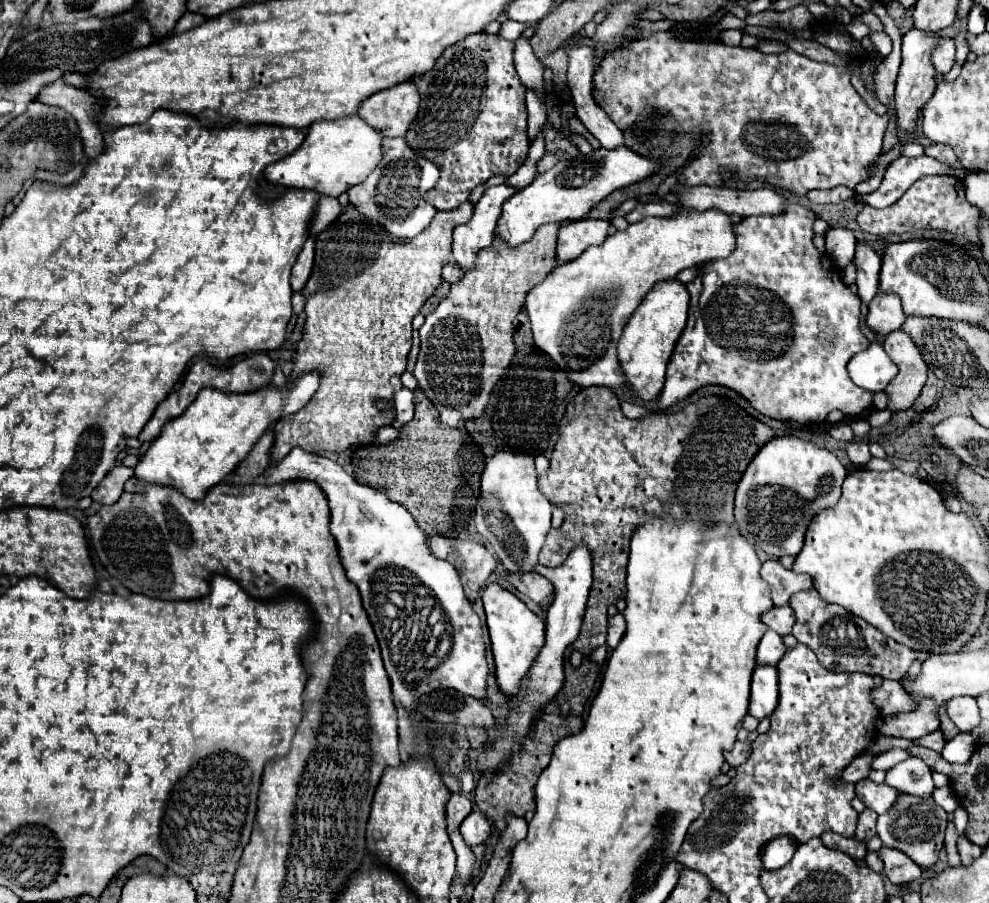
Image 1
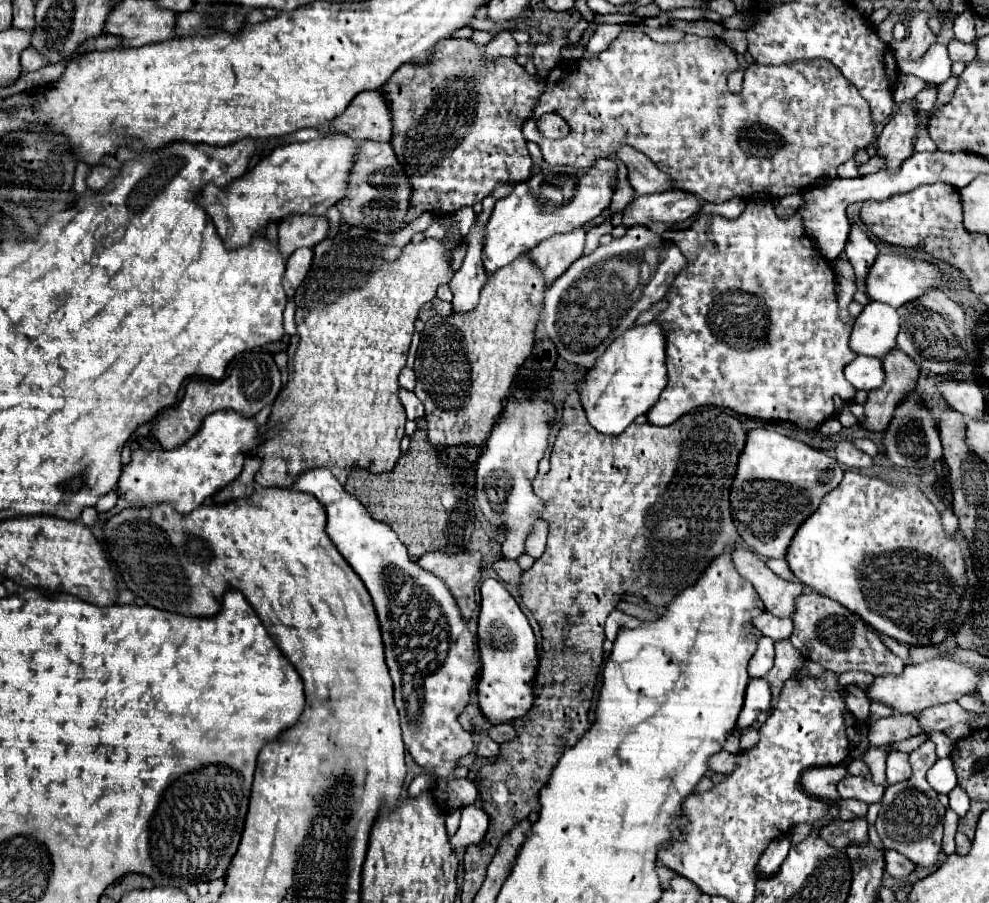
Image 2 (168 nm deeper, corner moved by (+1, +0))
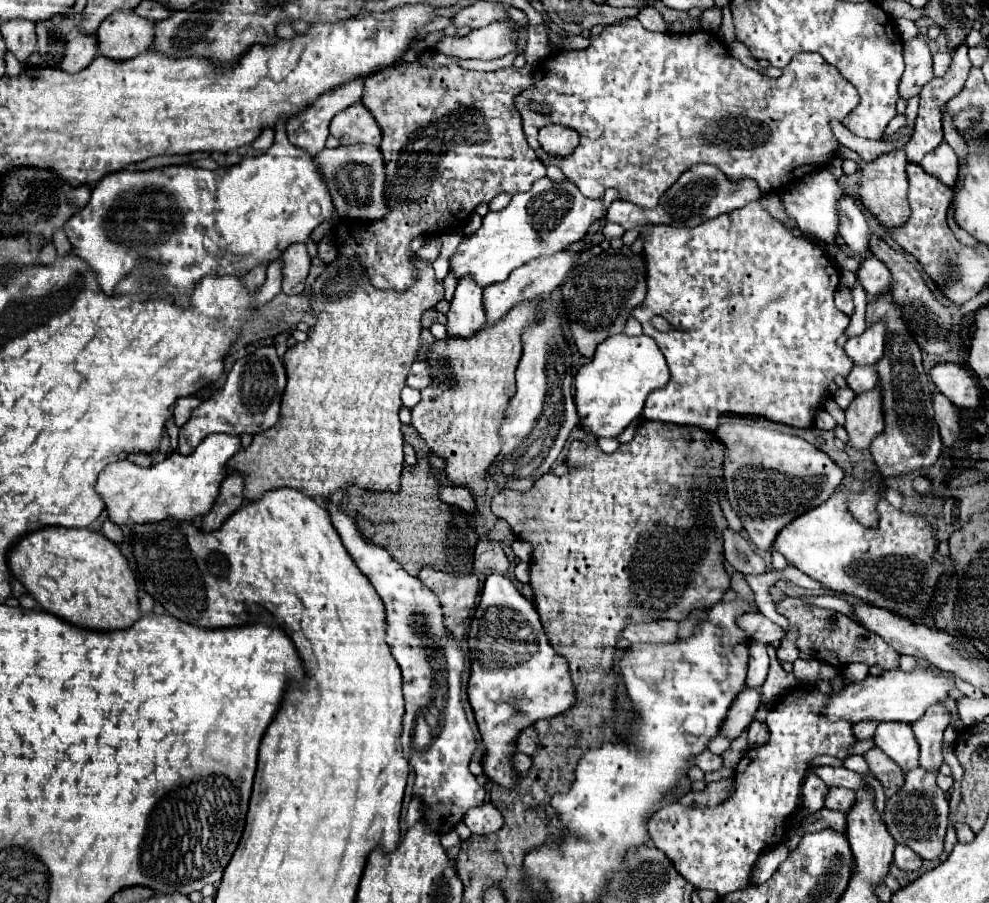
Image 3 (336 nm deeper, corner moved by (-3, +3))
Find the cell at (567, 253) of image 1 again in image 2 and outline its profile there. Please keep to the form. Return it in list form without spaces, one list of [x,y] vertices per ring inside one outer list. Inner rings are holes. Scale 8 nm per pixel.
[[[577,227],[569,233],[553,235],[545,241],[541,241],[533,249],[533,261],[537,267],[541,267],[547,285],[551,285],[565,269],[583,255],[585,247],[585,229]]]

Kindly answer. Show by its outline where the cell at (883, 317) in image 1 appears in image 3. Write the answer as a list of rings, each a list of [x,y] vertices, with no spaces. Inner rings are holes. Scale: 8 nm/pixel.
[[[873,324],[861,336],[847,340],[845,354],[853,360],[855,366],[869,366],[883,356],[883,348],[885,348],[885,326]]]

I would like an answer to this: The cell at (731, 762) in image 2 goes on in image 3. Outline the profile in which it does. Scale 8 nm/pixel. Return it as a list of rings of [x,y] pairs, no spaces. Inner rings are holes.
[[[703,750],[701,754],[697,754],[693,758],[693,764],[697,768],[701,768],[703,772],[715,772],[715,770],[719,770],[723,766],[723,760],[721,760],[721,756],[717,756],[717,754],[709,752],[709,750]]]

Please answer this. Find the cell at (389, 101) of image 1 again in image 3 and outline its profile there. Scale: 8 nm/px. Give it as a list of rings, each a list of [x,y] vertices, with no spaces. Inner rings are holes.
[[[353,104],[347,110],[339,112],[329,126],[329,132],[343,144],[375,144],[381,142],[381,130],[373,116],[363,108],[363,104]]]

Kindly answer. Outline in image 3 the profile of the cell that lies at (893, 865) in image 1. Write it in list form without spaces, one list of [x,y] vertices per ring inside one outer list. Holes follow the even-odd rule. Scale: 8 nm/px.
[[[897,846],[893,858],[895,858],[897,868],[901,868],[901,870],[905,870],[905,872],[919,870],[919,866],[921,866],[921,862],[923,862],[909,846]]]

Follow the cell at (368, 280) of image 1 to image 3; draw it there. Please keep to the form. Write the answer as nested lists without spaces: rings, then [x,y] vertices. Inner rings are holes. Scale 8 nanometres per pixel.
[[[337,256],[335,262],[325,266],[311,294],[317,324],[309,330],[307,342],[295,344],[283,356],[287,386],[281,402],[281,418],[275,428],[255,436],[249,450],[239,450],[227,462],[229,470],[245,476],[245,500],[259,500],[267,490],[275,488],[297,488],[315,500],[331,498],[337,490],[345,488],[345,484],[373,492],[399,490],[399,476],[403,470],[399,394],[421,348],[421,314],[443,298],[443,284],[435,282],[433,268],[425,266],[419,256],[413,256],[413,262],[417,268],[417,282],[407,292],[371,286],[357,260]]]

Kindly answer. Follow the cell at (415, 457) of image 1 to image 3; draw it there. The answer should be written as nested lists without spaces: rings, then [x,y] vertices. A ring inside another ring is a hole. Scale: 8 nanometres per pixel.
[[[419,456],[415,466],[403,468],[401,490],[397,494],[369,492],[357,486],[347,486],[341,510],[355,520],[365,540],[385,548],[411,576],[417,576],[423,566],[457,576],[471,574],[477,532],[469,528],[465,516],[459,510],[439,500],[437,486],[439,482],[431,474],[427,456]]]

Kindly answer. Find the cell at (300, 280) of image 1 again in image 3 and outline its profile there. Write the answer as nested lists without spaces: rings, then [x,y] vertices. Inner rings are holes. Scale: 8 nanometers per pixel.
[[[305,244],[289,246],[281,256],[281,272],[283,272],[283,292],[287,296],[301,294],[305,288],[305,278],[309,274],[309,254]]]

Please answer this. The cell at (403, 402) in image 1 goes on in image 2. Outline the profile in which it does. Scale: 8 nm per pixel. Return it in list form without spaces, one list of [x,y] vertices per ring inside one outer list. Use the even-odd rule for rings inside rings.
[[[401,389],[399,391],[399,399],[405,407],[405,413],[407,413],[407,419],[417,419],[417,417],[423,417],[423,403],[415,397],[413,391],[407,391],[407,389]]]

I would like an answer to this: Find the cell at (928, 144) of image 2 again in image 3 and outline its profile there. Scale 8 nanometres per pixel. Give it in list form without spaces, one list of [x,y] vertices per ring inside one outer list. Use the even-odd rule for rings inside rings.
[[[961,44],[955,52],[953,52],[953,62],[949,66],[949,70],[945,72],[945,76],[941,78],[933,78],[931,82],[927,82],[919,94],[919,116],[917,116],[917,122],[915,122],[915,132],[911,136],[911,140],[905,144],[905,154],[907,154],[907,160],[909,162],[921,162],[921,158],[925,154],[929,154],[933,148],[937,148],[941,142],[943,142],[943,126],[941,126],[941,120],[943,120],[943,108],[945,104],[957,96],[963,86],[965,86],[965,80],[969,76],[969,70],[971,70],[971,60],[967,56],[967,44]]]

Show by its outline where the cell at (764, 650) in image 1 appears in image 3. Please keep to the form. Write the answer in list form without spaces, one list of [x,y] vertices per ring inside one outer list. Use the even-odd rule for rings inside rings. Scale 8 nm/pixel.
[[[751,640],[747,644],[749,648],[749,662],[747,662],[747,678],[745,686],[747,688],[759,688],[763,686],[769,670],[769,656],[767,656],[767,646],[763,642]]]

